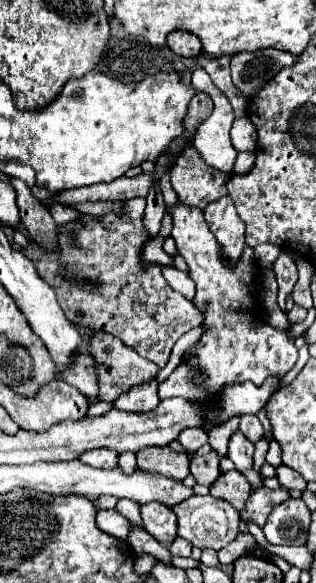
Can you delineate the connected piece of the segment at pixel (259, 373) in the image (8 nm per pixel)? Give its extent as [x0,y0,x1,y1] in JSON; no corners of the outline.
[159,202,299,416]

